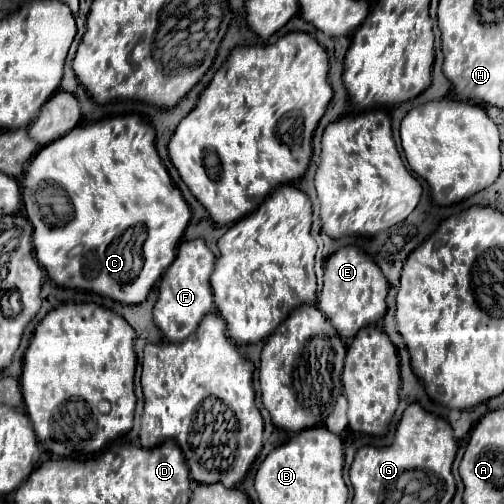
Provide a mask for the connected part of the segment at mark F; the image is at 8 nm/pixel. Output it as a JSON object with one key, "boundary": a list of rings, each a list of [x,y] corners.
{"boundary":[[[202,239],[180,243],[176,261],[160,279],[158,301],[154,305],[154,321],[168,341],[184,341],[190,333],[194,333],[202,317],[208,311],[212,311],[214,305],[212,305],[210,275],[214,271],[214,263],[216,257]]]}

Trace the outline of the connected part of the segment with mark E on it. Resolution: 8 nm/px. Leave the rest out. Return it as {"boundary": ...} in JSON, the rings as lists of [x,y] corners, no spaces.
{"boundary":[[[346,245],[332,253],[324,263],[324,285],[318,295],[318,309],[330,317],[342,337],[354,337],[362,325],[378,323],[386,313],[388,283],[372,257],[356,245]]]}

